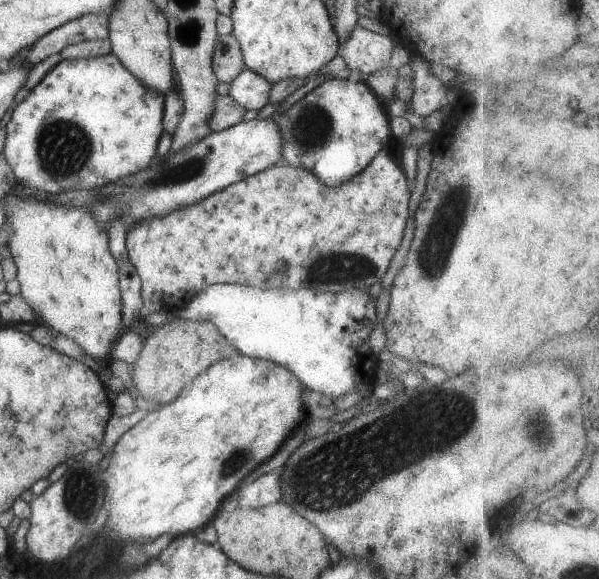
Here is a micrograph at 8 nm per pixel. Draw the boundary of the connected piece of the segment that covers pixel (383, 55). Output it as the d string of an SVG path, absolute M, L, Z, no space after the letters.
M359 21L352 28L348 39L339 45L338 54L347 68L359 70L366 79L390 65L395 46L388 35L376 33L366 22Z

